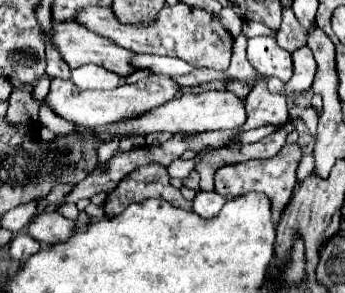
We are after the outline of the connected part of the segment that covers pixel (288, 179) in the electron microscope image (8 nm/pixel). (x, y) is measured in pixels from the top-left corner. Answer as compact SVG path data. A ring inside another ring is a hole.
M286 143L278 151L278 155L274 155L270 159L256 159L256 161L244 161L244 163L224 165L216 173L216 179L214 179L216 187L214 187L214 191L218 195L226 197L226 199L232 199L236 195L244 195L244 193L250 193L250 191L264 193L264 195L268 195L268 199L272 203L272 221L278 223L280 213L286 207L286 203L290 201L292 191L294 191L294 185L296 185L296 167L298 167L300 157L302 157L300 145L298 143L294 143L294 145Z

